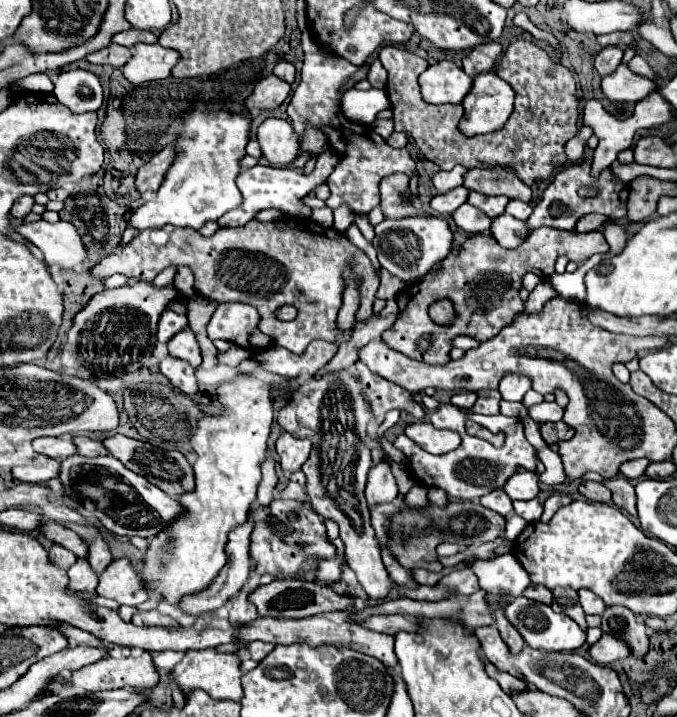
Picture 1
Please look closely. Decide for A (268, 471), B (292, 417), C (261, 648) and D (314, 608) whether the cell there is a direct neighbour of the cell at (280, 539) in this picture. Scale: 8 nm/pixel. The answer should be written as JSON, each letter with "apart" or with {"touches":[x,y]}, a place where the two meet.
{"A":{"touches":[266,506]},"B":{"touches":[315,511]},"C":"apart","D":{"touches":[286,577]}}

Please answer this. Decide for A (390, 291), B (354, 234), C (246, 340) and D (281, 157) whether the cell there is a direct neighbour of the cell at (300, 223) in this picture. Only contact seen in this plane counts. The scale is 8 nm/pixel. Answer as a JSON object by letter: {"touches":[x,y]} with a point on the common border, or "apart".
{"A":{"touches":[378,287]},"B":{"touches":[364,252]},"C":{"touches":[258,313]},"D":"apart"}

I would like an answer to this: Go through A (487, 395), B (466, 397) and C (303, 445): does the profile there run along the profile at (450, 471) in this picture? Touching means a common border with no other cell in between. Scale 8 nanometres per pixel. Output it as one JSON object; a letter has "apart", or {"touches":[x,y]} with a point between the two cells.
{"A":{"touches":[482,413]},"B":{"touches":[458,407]},"C":"apart"}

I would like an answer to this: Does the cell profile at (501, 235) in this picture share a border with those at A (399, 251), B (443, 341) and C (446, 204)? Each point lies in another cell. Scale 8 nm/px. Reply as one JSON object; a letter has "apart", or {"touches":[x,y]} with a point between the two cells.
{"A":"apart","B":{"touches":[505,246]},"C":"apart"}

